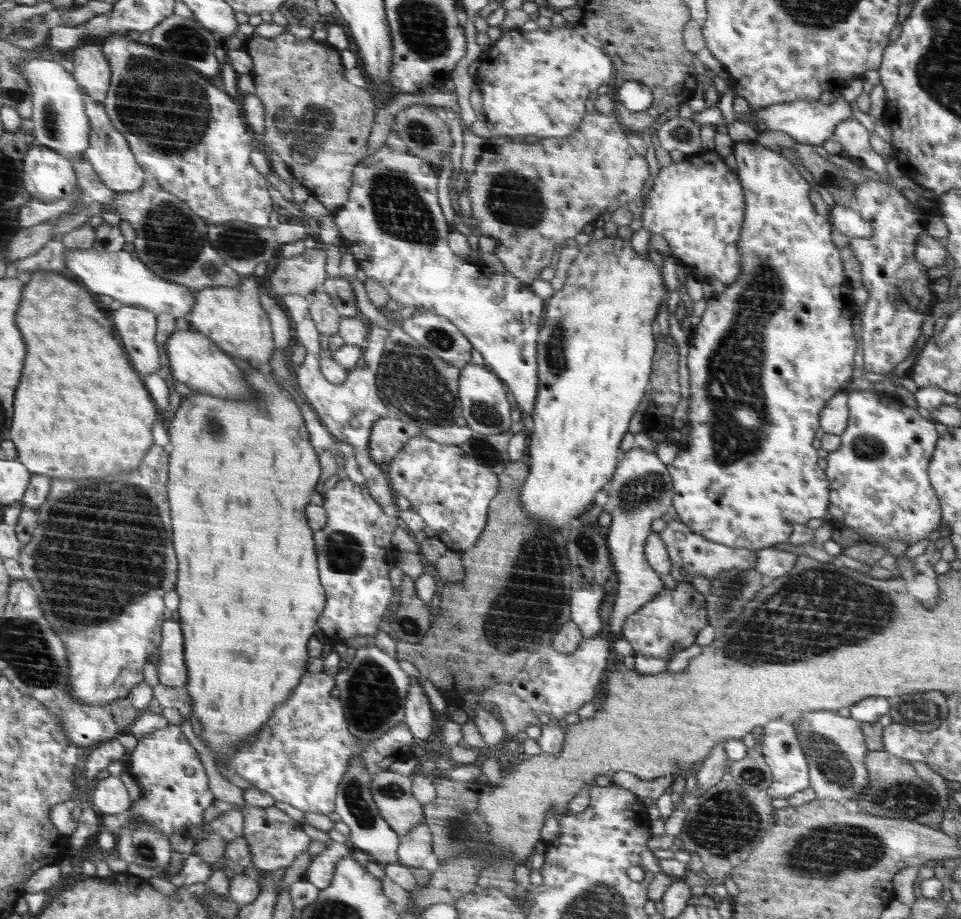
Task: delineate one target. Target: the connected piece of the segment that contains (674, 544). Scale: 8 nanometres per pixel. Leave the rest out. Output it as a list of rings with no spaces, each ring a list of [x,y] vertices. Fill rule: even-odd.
[[[676,518],[667,523],[664,530],[658,534],[658,537],[666,545],[666,551],[668,551],[675,574],[687,578],[704,576],[704,578],[712,581],[722,571],[729,571],[731,568],[739,568],[739,570],[752,568],[754,570],[758,560],[756,551],[742,548],[732,549],[724,544],[710,541],[708,538],[701,536],[700,533],[694,533],[689,525]]]

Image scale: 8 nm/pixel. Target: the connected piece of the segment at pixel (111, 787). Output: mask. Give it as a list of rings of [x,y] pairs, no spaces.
[[[110,775],[100,780],[93,794],[93,804],[102,814],[123,817],[128,814],[133,803],[133,796],[121,776]]]

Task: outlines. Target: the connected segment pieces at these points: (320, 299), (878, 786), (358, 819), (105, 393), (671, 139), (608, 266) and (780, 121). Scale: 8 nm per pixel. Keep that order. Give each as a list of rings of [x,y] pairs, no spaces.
[[[314,290],[305,296],[307,302],[308,319],[317,334],[332,336],[337,333],[341,316],[338,314],[332,298],[326,292]]]
[[[884,750],[869,751],[866,767],[869,771],[870,784],[859,800],[847,804],[853,810],[860,810],[860,812],[868,810],[870,815],[906,819],[929,827],[940,825],[942,810],[936,804],[938,794],[928,782],[920,778],[909,761],[888,754]]]
[[[353,756],[349,760],[349,767],[338,783],[338,790],[335,800],[335,811],[340,820],[350,828],[350,840],[360,850],[367,852],[372,861],[383,866],[399,862],[397,848],[401,842],[399,833],[393,831],[393,827],[385,820],[377,808],[373,799],[371,784],[375,772],[365,768],[365,761],[359,756]]]
[[[35,271],[30,274],[29,282],[25,286],[26,298],[22,299],[21,310],[17,314],[18,325],[22,324],[22,332],[26,332],[26,342],[30,344],[30,356],[26,362],[26,376],[22,378],[22,388],[18,390],[18,400],[16,400],[16,420],[14,420],[11,440],[17,445],[19,450],[18,459],[34,474],[50,476],[53,480],[76,480],[76,478],[94,478],[94,476],[112,476],[124,472],[137,471],[145,462],[148,450],[152,450],[156,445],[155,435],[152,430],[157,426],[160,412],[158,412],[157,401],[153,398],[153,393],[142,382],[140,374],[136,368],[132,368],[132,358],[128,356],[126,348],[122,346],[116,338],[116,328],[114,322],[108,318],[108,314],[98,306],[96,294],[86,290],[76,282],[66,278],[62,272],[55,271]]]
[[[674,116],[665,119],[662,127],[657,130],[662,148],[669,152],[680,150],[686,157],[700,154],[702,149],[701,125],[689,118]]]
[[[605,236],[602,239],[592,239],[586,245],[580,246],[580,254],[569,268],[565,286],[547,299],[545,323],[542,324],[540,336],[538,336],[538,400],[536,400],[536,408],[532,412],[533,418],[528,427],[530,444],[528,444],[526,455],[529,464],[529,477],[521,488],[521,503],[529,519],[542,520],[541,524],[544,522],[546,522],[546,526],[554,524],[562,530],[572,516],[578,516],[578,512],[584,512],[586,506],[590,506],[594,502],[596,492],[606,482],[611,482],[610,478],[612,478],[614,470],[617,470],[622,438],[628,432],[628,424],[632,424],[632,416],[634,416],[636,408],[640,406],[642,396],[646,394],[646,386],[648,386],[648,378],[650,378],[650,370],[652,370],[652,356],[656,350],[655,334],[652,334],[652,322],[656,322],[654,318],[656,318],[656,312],[658,312],[660,302],[663,301],[664,294],[668,294],[668,292],[666,292],[664,280],[660,276],[660,267],[650,257],[636,253],[630,241],[625,241],[619,236]]]
[[[837,94],[836,100],[831,104],[824,104],[821,101],[794,101],[790,103],[771,104],[762,107],[760,110],[751,110],[747,114],[737,114],[737,120],[746,122],[757,129],[765,127],[767,131],[782,131],[789,134],[796,142],[807,145],[822,145],[827,139],[832,138],[837,124],[852,116],[852,108]]]

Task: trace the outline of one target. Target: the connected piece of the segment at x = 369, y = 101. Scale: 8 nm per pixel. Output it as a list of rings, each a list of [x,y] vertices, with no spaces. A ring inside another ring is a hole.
[[[284,31],[275,37],[254,35],[244,41],[243,48],[248,51],[253,62],[250,74],[254,79],[254,93],[265,108],[265,131],[260,137],[262,143],[282,158],[293,176],[306,186],[310,195],[317,198],[331,213],[336,213],[345,207],[353,183],[353,172],[366,157],[368,136],[376,112],[374,98],[368,91],[344,80],[344,62],[340,62],[340,50],[334,50],[334,46],[328,42],[314,41],[312,38],[302,40]]]

